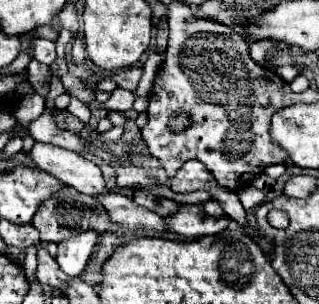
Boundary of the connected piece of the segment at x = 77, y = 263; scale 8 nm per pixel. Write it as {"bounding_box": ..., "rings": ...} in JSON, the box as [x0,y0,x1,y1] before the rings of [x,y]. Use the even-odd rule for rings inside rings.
{"bounding_box":[55,228,97,276],"rings":[[[91,228],[81,236],[59,242],[55,260],[65,274],[79,276],[85,270],[85,264],[91,258],[95,244],[97,244],[97,232]]]}

